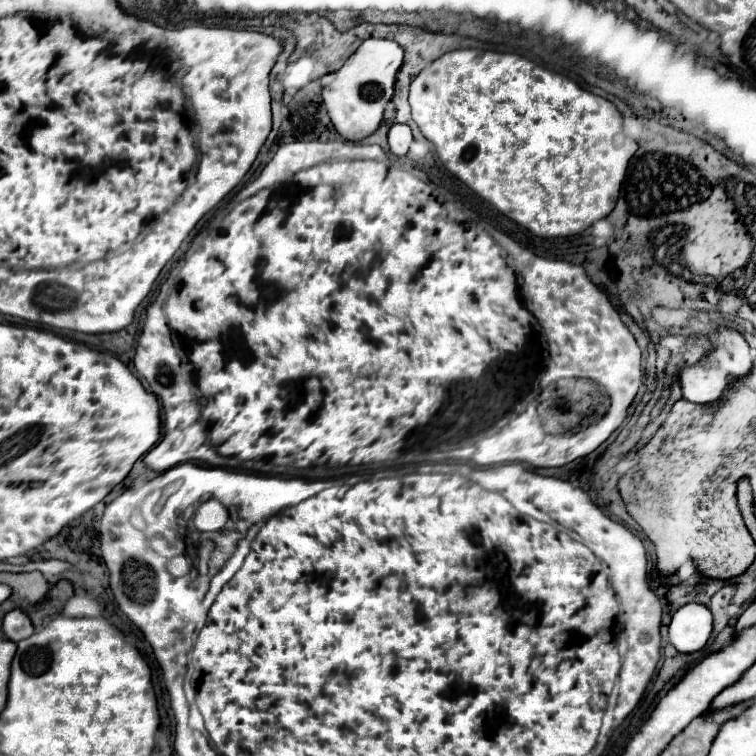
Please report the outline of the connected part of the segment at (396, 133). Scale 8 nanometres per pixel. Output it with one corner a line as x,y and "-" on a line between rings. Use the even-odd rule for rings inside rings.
393,124
389,130
389,150
395,156
405,156
409,150
409,144
413,142
411,128
407,124

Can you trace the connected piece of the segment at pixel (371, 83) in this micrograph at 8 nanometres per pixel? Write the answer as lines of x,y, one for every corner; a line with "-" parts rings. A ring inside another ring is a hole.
369,38
365,40
357,52
353,52
345,64
329,74
329,82
321,92
323,106
327,108
327,114
337,128
337,132
345,140
363,140
365,136
373,134
381,120
385,104
393,96
395,86
395,74
403,64
403,48
393,40
381,40
381,38

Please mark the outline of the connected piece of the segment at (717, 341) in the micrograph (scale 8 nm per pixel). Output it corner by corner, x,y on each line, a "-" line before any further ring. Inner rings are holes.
719,328
719,332
713,338
711,356
707,356
705,360
701,360
695,366
681,368
679,378
681,378
683,398
689,402
695,402
695,404
711,404
723,396
725,388
733,380
747,376
751,366
753,366
753,352
751,352
749,344
743,340
743,336
731,328

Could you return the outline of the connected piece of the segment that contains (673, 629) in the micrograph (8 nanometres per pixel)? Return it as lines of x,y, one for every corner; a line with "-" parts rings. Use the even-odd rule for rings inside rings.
691,602
679,608
669,624
669,642
683,654
705,648
713,630
713,616
707,606

